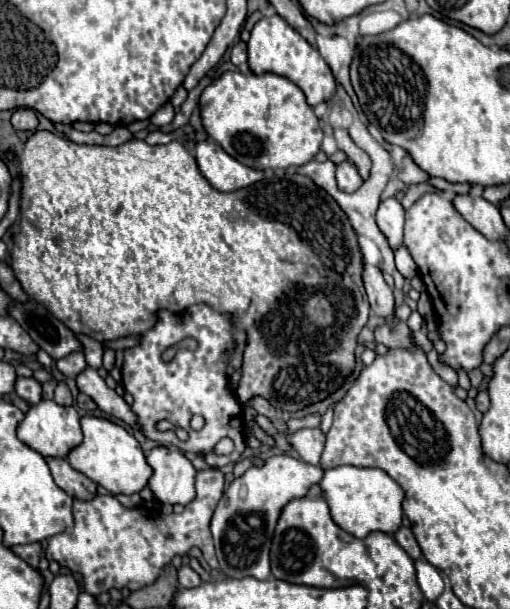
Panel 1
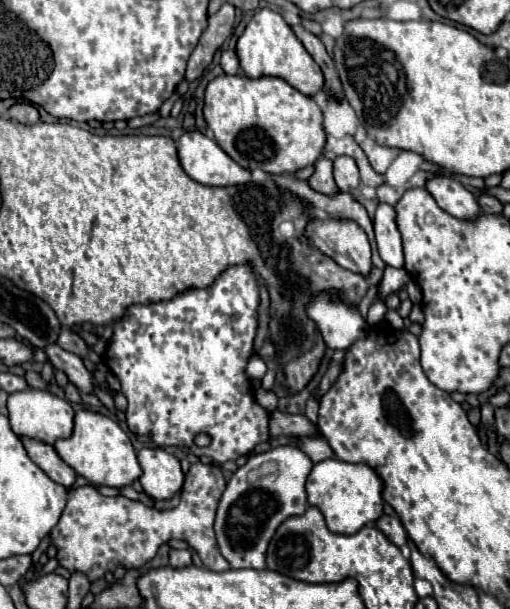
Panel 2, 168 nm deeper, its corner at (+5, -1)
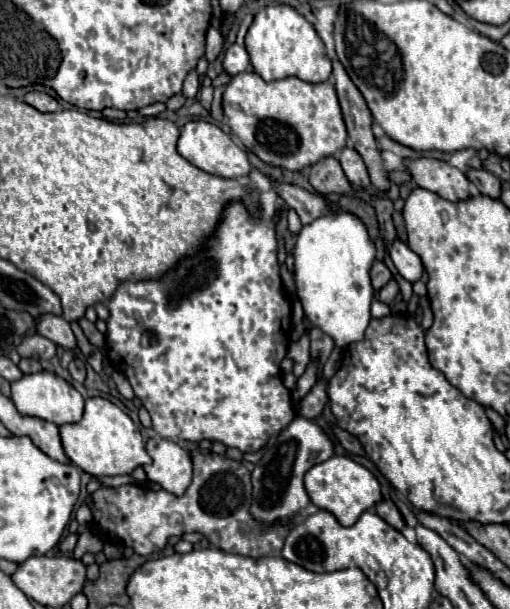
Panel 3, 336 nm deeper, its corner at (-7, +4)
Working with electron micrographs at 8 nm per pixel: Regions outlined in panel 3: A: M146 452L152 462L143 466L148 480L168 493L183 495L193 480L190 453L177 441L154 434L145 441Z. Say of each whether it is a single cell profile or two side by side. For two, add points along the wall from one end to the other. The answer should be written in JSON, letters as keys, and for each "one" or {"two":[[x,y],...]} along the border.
{"A":"one"}

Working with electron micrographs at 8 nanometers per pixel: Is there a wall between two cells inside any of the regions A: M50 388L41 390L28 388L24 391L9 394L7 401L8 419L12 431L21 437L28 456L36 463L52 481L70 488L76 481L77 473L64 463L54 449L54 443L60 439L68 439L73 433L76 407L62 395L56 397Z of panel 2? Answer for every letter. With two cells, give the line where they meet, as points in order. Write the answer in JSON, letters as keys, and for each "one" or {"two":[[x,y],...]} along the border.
{"A":{"two":[[21,437],[35,438],[41,442],[53,445]]}}

